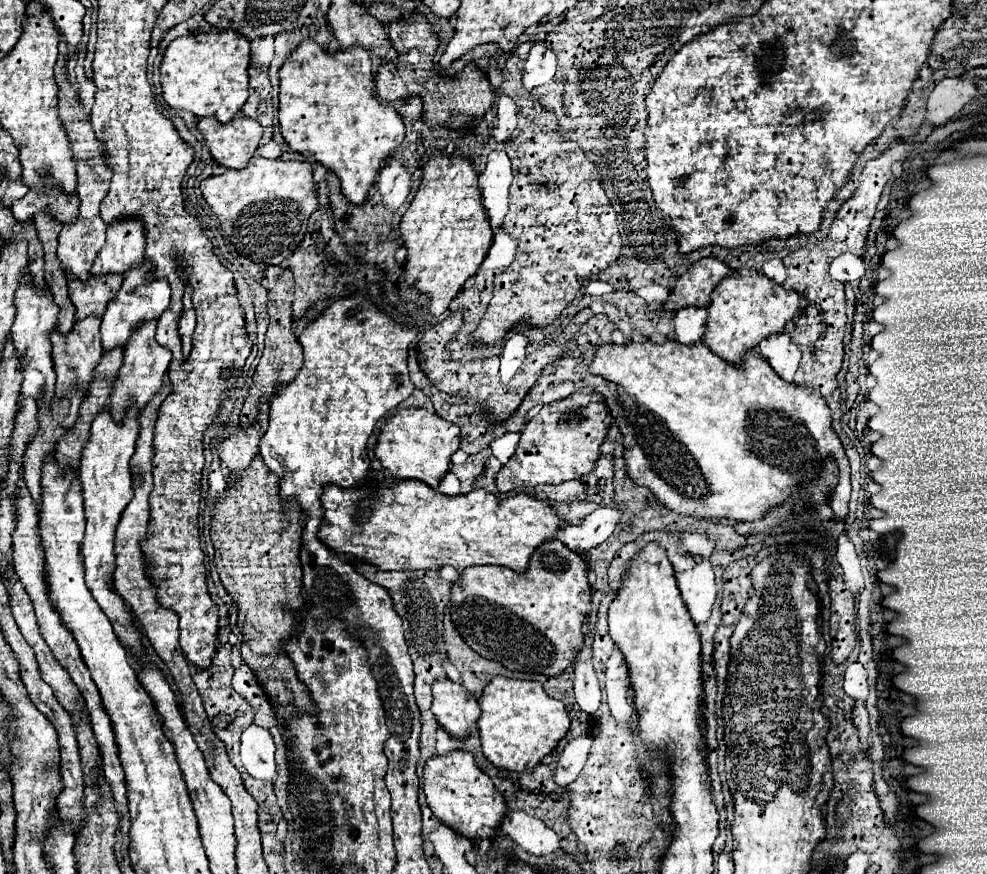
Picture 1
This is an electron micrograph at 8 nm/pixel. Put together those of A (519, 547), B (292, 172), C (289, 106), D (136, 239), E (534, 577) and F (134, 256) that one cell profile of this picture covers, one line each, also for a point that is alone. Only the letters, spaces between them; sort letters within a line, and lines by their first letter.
A
B
C
D F
E

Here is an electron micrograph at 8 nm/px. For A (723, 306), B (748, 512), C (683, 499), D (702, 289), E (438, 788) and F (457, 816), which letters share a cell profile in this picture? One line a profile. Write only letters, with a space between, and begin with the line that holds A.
A
B C
D
E F

